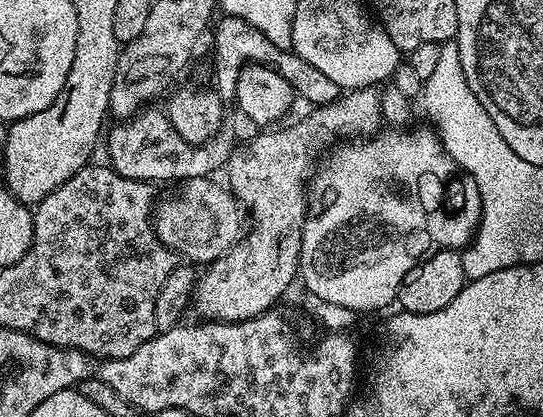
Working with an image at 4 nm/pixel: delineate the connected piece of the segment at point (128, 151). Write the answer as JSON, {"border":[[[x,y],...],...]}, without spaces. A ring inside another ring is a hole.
{"border":[[[142,108],[128,120],[116,123],[113,131],[108,131],[109,158],[108,165],[112,166],[119,176],[127,176],[140,182],[180,183],[187,178],[207,178],[217,173],[229,161],[235,145],[235,139],[228,132],[216,134],[212,142],[204,146],[193,146],[171,124],[168,114],[161,108]]]}

